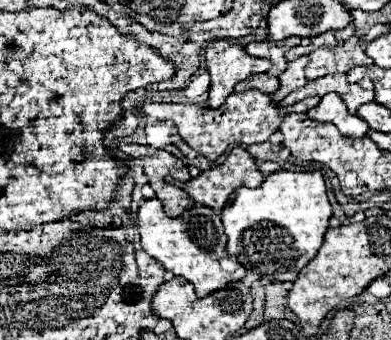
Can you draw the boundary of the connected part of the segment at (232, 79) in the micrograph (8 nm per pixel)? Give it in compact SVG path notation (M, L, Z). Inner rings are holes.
M213 41L205 53L207 71L211 75L211 89L209 89L209 107L217 109L225 103L225 99L233 93L233 87L255 75L265 73L271 67L269 59L257 59L245 53L241 45L229 41Z

